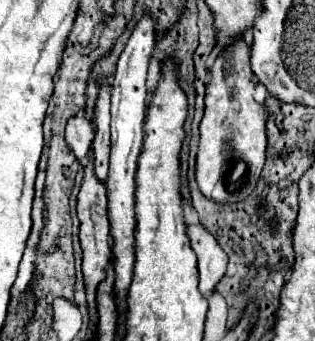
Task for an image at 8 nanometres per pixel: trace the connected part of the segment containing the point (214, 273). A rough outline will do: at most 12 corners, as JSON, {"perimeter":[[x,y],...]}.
{"perimeter":[[186,224],[200,292],[212,294],[228,256],[200,224]]}

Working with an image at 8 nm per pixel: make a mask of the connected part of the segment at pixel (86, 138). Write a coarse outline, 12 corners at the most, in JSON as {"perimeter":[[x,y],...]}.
{"perimeter":[[72,116],[66,142],[76,158],[88,156],[96,128],[86,118]]}

